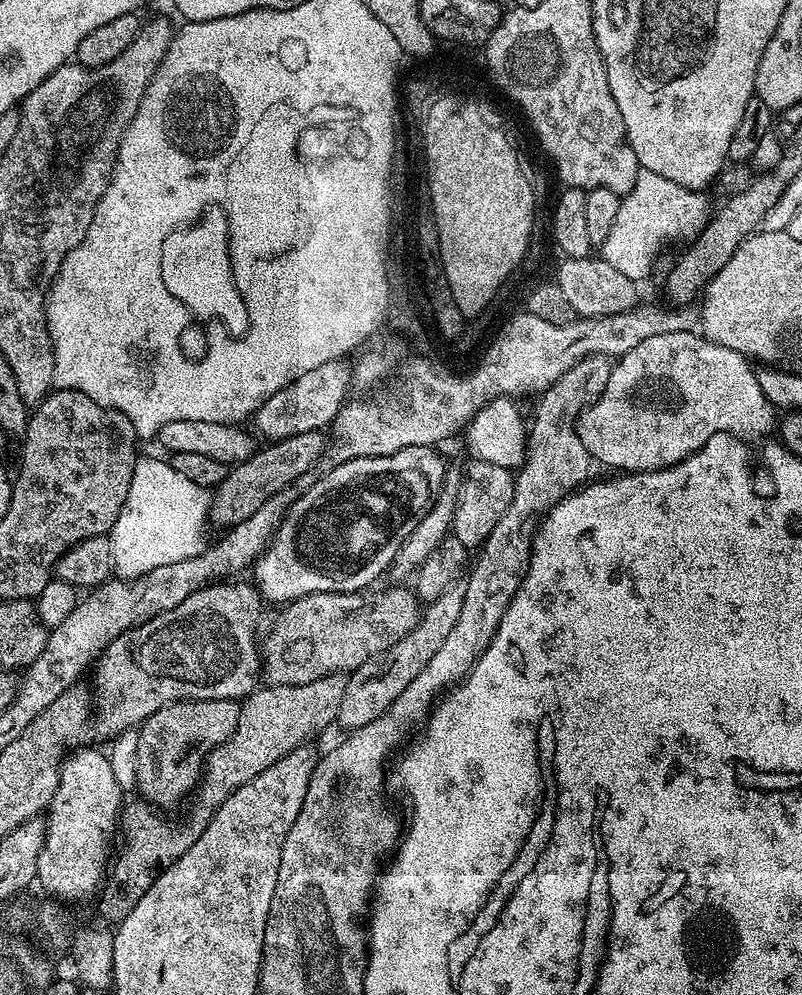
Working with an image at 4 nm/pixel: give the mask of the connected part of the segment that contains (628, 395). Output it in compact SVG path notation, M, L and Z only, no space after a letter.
M695 331L647 338L612 365L606 390L576 421L576 433L589 457L621 473L657 472L690 458L716 432L729 432L745 442L764 442L773 435L778 412L758 386L757 369L747 356L718 346Z

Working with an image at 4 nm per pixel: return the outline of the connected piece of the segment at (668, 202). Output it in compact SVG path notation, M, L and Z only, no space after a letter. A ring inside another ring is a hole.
M641 168L634 186L621 199L614 227L606 242L599 245L599 255L619 273L626 274L635 282L642 282L651 274L660 251L667 244L682 239L691 228L700 230L708 223L708 194L704 190L678 186L678 182L662 178L662 174L654 174L654 170Z

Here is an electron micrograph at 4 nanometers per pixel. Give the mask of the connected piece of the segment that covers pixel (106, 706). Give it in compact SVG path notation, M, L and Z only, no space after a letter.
M213 582L206 588L199 588L196 592L191 592L178 606L174 606L169 612L163 612L161 616L155 616L153 620L148 620L145 624L137 624L136 627L123 632L110 646L104 649L103 656L100 657L95 665L96 684L100 687L100 713L96 720L88 724L88 732L96 740L107 741L109 738L115 738L121 732L135 729L144 723L156 713L160 708L178 700L235 700L243 701L245 696L255 692L258 687L258 677L262 672L262 661L260 659L260 649L258 647L258 632L256 636L256 627L260 624L260 604L262 597L260 591L256 589L255 583L232 584L236 582Z

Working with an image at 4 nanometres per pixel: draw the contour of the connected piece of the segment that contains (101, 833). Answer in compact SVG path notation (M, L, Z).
M82 748L73 751L60 766L58 790L46 809L46 842L42 854L38 854L39 887L44 887L49 897L60 902L97 895L110 868L120 814L126 803L125 789L114 778L107 755L96 748Z

